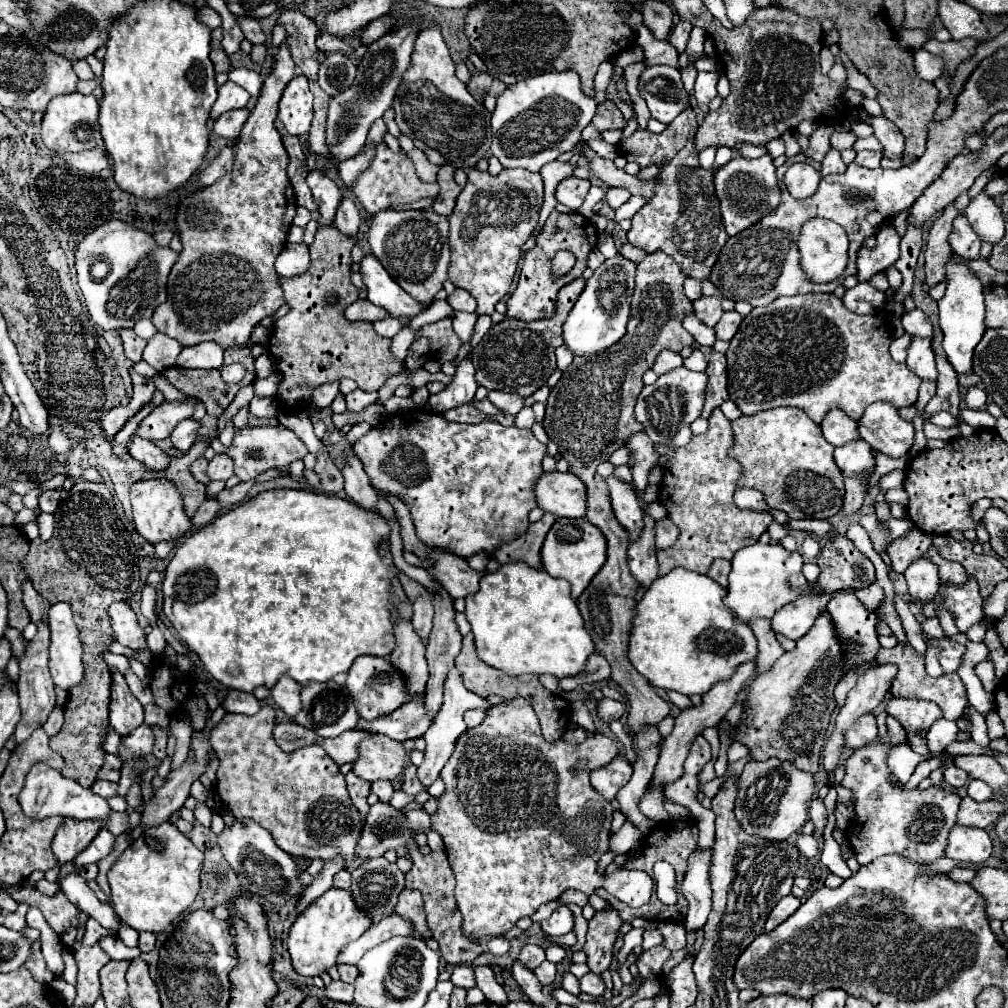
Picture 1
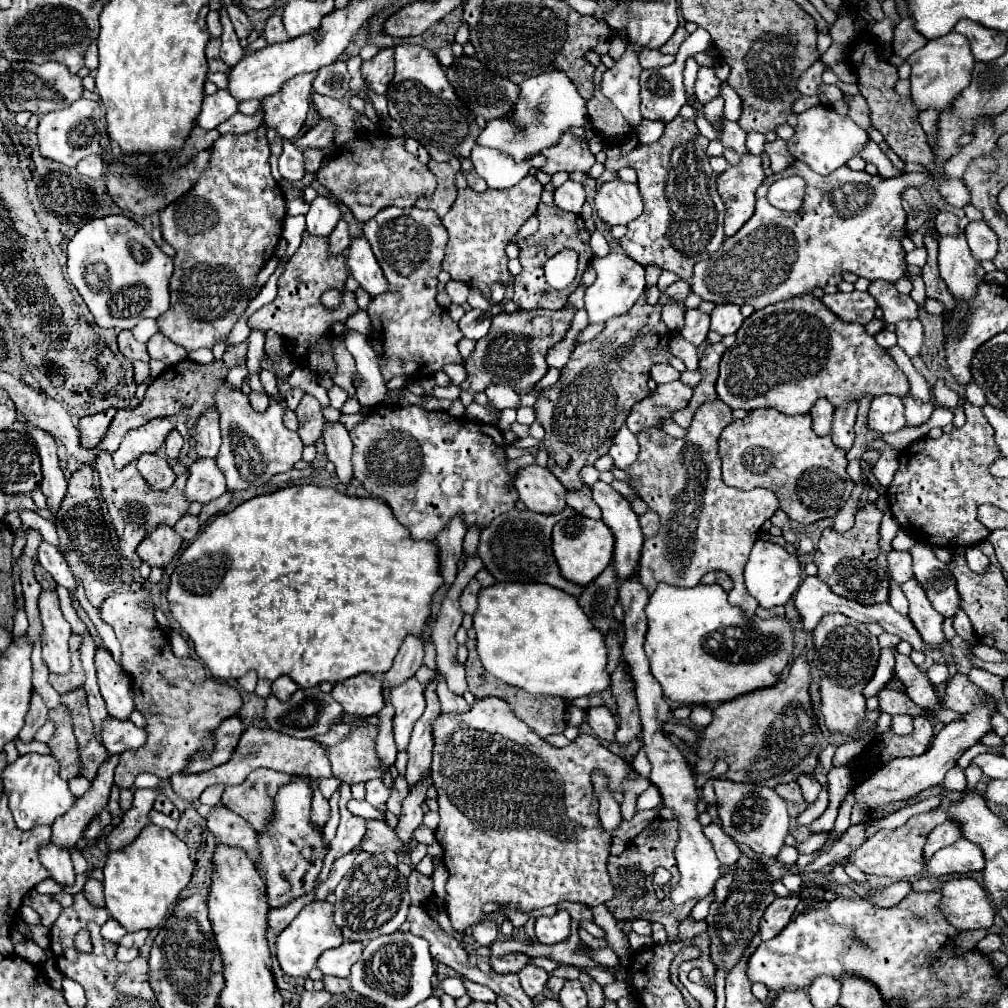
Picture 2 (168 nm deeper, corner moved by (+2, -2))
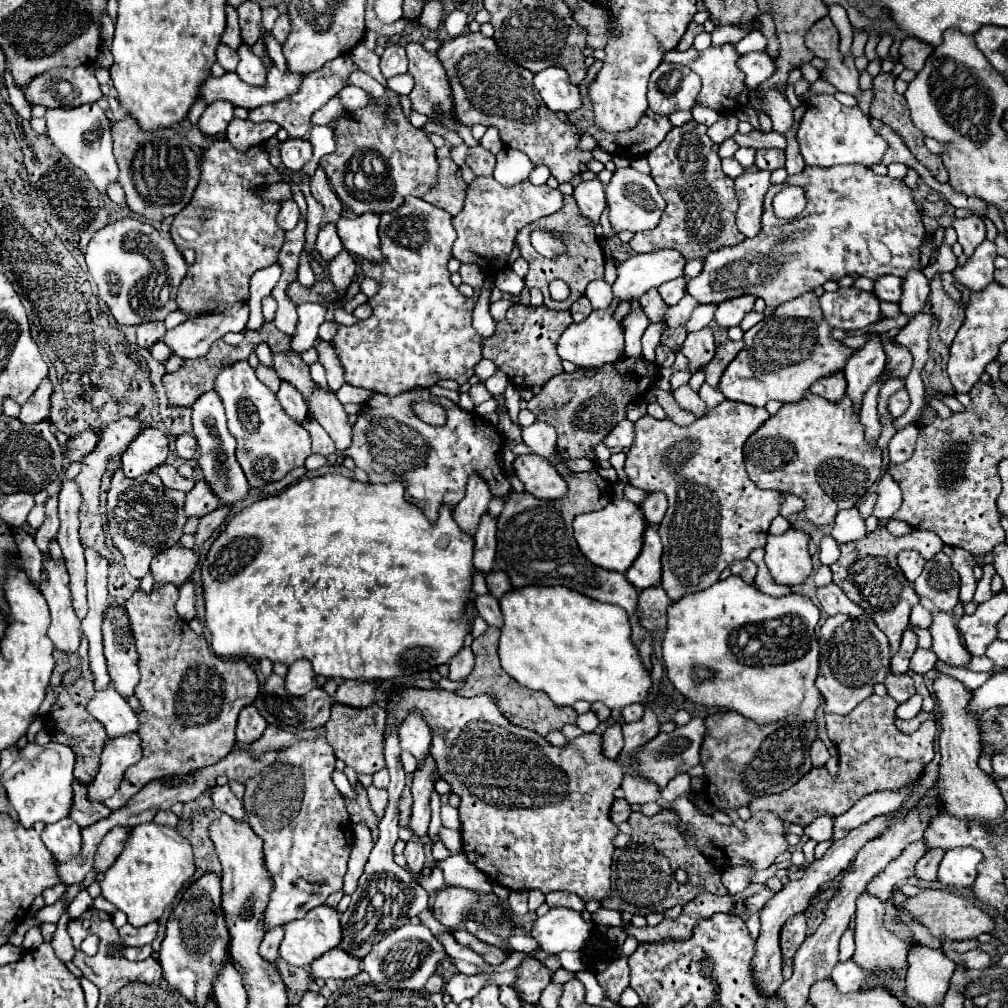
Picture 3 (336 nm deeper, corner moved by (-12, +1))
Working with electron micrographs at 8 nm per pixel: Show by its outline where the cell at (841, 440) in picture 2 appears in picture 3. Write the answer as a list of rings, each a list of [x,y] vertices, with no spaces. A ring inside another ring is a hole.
[[[872,334],[868,344],[852,354],[852,358],[846,364],[844,376],[848,380],[848,398],[852,398],[854,412],[860,412],[862,398],[866,390],[878,380],[886,364],[886,354],[880,344],[880,336]]]

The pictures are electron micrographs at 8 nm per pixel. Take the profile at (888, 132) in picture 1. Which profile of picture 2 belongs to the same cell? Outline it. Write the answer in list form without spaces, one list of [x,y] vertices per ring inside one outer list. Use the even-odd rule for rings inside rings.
[[[858,93],[858,95],[850,95],[850,103],[846,103],[846,105],[848,105],[848,117],[850,117],[856,125],[860,125],[862,129],[872,127],[872,125],[870,125],[868,105],[866,105],[864,97],[860,97],[860,93]]]

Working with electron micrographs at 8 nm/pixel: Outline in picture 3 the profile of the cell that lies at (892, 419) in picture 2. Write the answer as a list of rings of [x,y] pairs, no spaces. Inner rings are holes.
[[[906,390],[896,392],[896,394],[890,396],[890,400],[888,400],[888,412],[890,412],[894,418],[902,416],[902,414],[908,410],[908,406],[910,406],[910,396],[908,396]]]

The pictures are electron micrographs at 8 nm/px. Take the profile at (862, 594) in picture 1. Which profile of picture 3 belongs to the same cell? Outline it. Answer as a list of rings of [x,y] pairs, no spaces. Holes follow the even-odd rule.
[[[937,660],[935,663],[935,668],[946,674],[954,676],[971,691],[976,690],[992,677],[992,674],[990,672],[976,673],[968,669],[955,668],[949,665],[947,666],[947,664],[940,660]]]

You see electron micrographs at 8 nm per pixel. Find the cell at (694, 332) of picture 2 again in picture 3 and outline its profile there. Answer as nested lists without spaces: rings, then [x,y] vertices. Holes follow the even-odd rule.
[[[710,326],[690,332],[682,346],[682,354],[690,360],[690,372],[706,366],[714,356],[714,348],[714,330]]]

